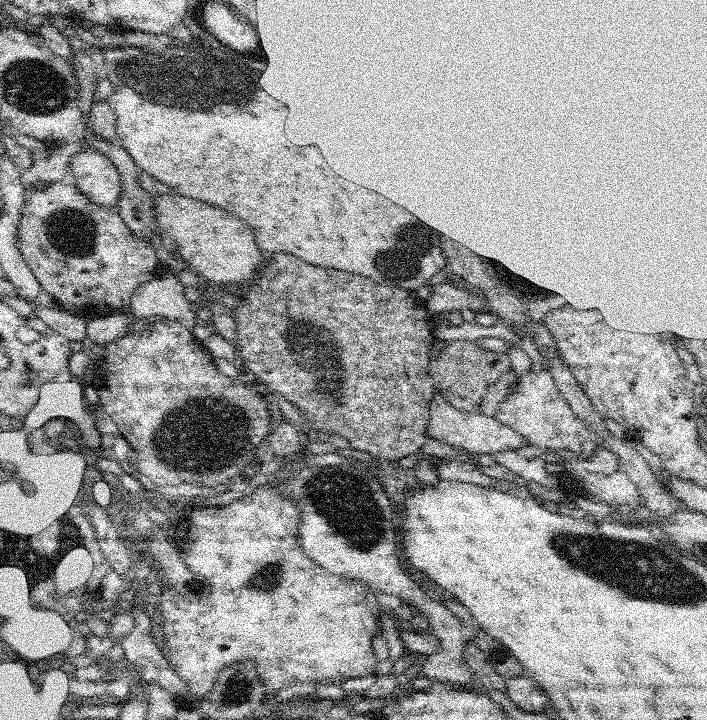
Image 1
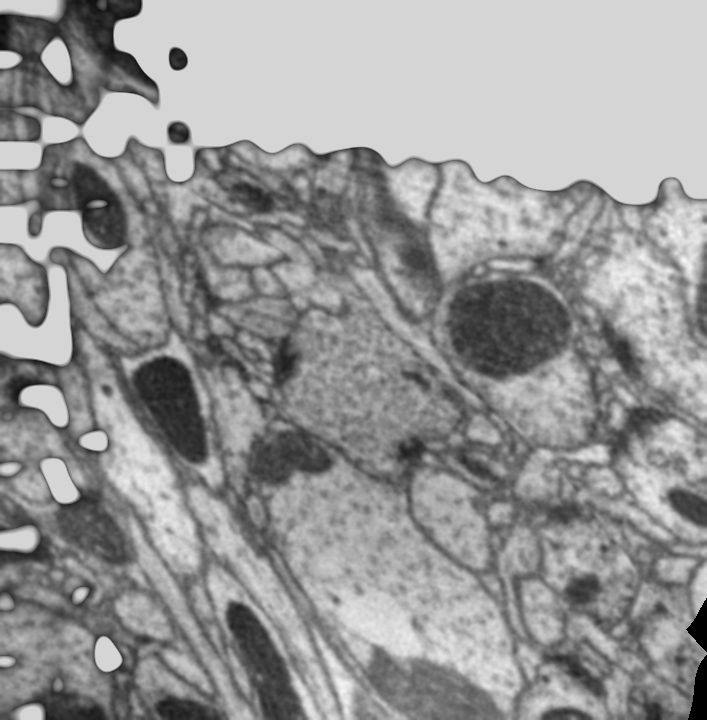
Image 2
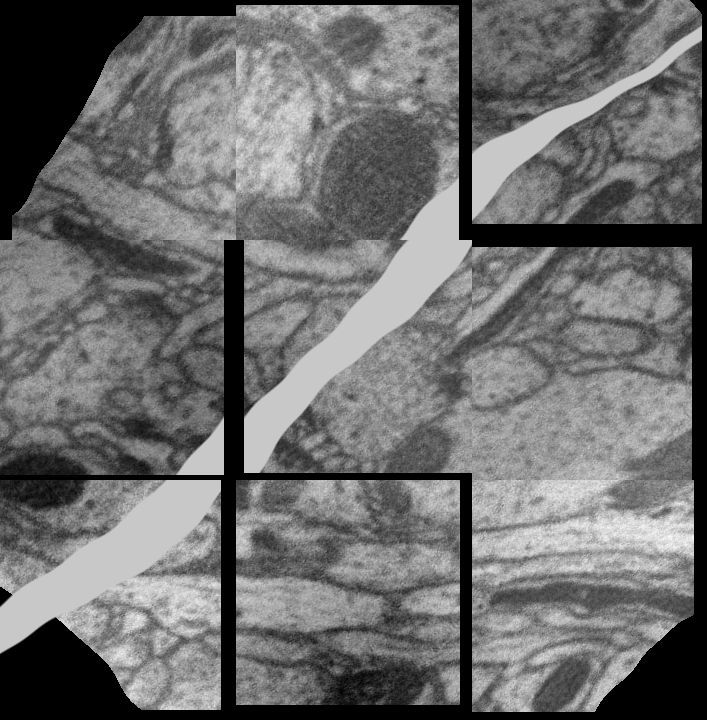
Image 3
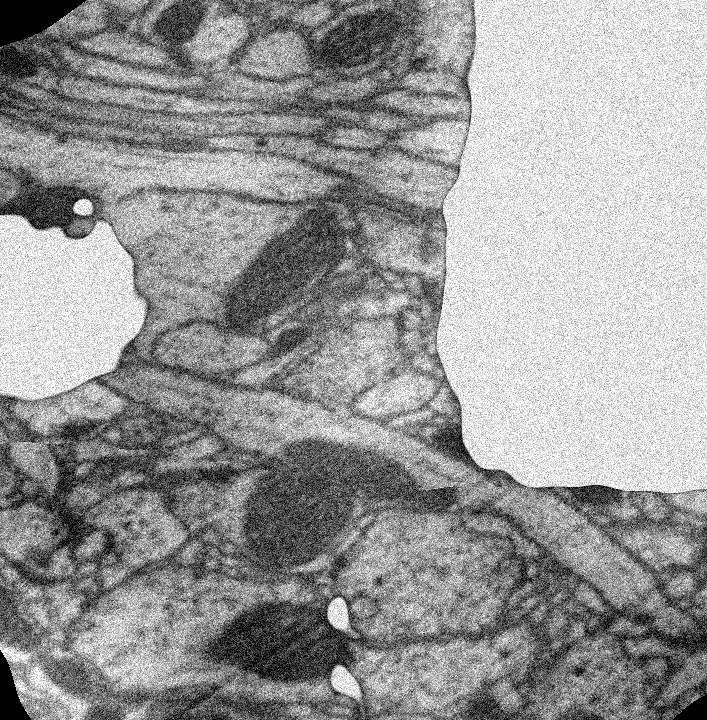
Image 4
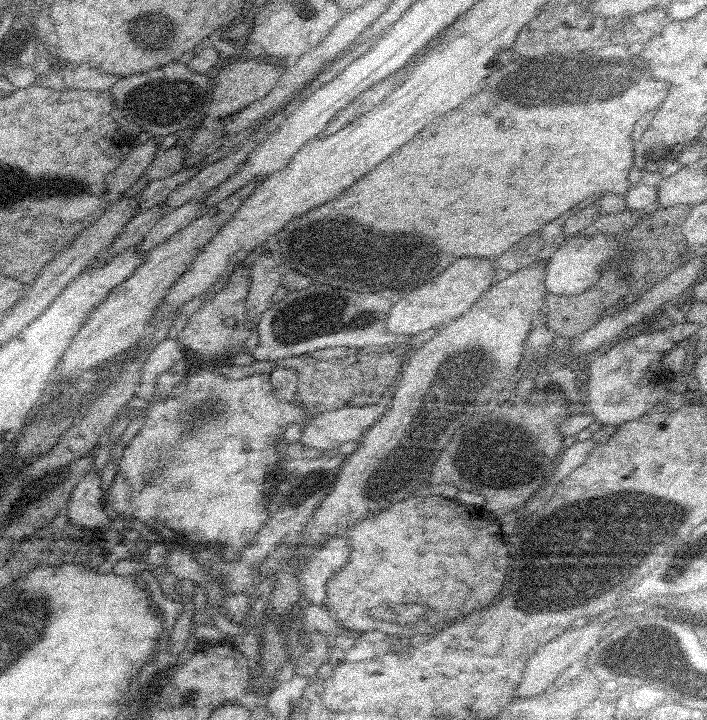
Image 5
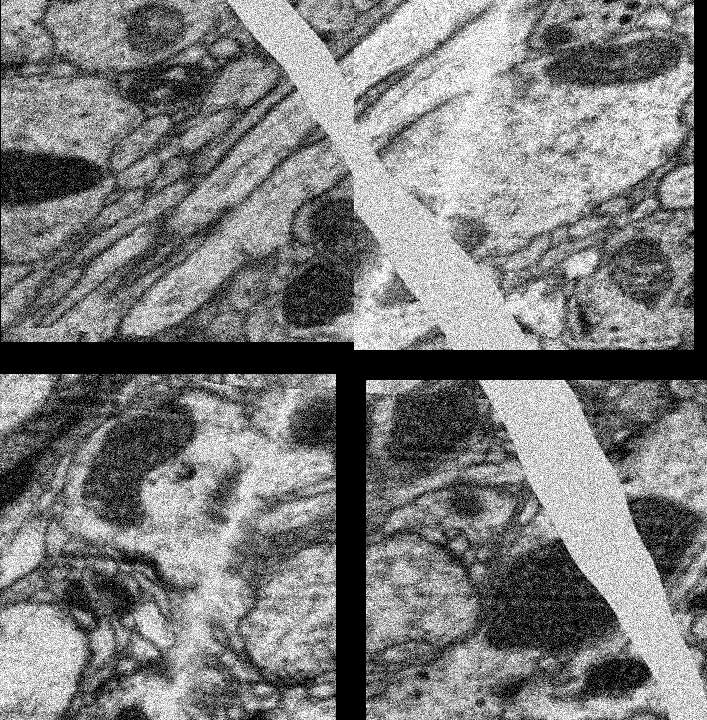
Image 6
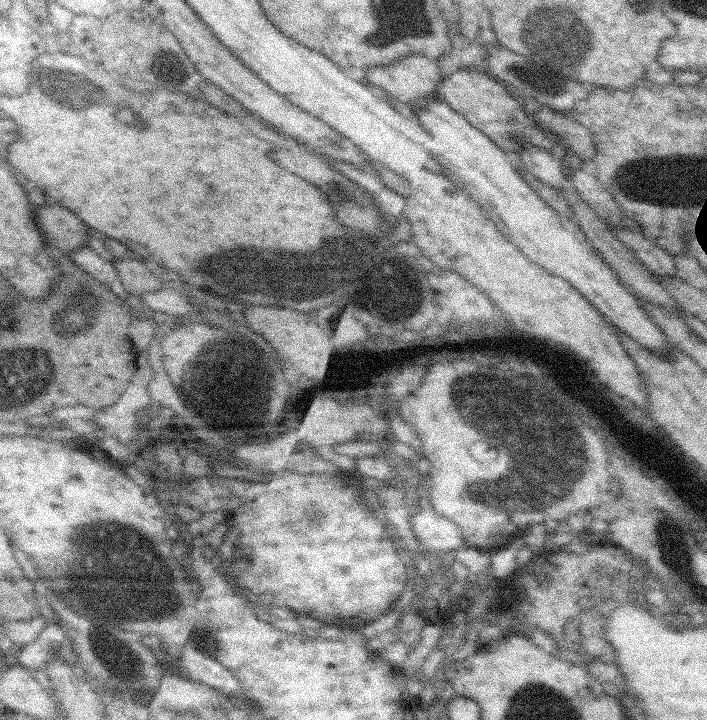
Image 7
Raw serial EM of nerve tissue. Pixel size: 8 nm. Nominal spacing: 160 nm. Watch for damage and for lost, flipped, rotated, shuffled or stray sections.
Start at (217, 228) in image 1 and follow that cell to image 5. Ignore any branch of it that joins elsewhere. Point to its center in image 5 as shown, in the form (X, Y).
(449, 295)

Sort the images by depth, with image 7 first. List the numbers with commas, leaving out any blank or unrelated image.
7, 6, 5, 4, 3, 2, 1

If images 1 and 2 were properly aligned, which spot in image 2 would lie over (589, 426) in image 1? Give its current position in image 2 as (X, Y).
(170, 228)

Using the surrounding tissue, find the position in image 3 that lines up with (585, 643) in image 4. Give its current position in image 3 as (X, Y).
(100, 107)

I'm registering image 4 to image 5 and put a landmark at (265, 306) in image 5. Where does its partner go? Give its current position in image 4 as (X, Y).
(379, 266)

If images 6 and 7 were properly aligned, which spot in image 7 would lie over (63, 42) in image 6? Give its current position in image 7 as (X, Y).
(649, 40)

